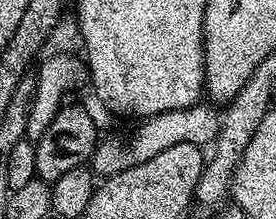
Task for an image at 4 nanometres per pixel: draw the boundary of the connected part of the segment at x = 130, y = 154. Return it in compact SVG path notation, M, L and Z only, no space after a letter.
M200 102L190 108L166 110L157 116L149 116L141 123L144 125L128 141L115 140L112 136L108 136L104 140L103 137L92 152L90 167L93 173L100 178L113 176L130 166L150 162L150 158L162 154L162 150L170 150L170 146L178 146L178 142L190 142L201 146L211 145L220 129L221 113L215 107L212 109L207 106L212 107L207 103Z

